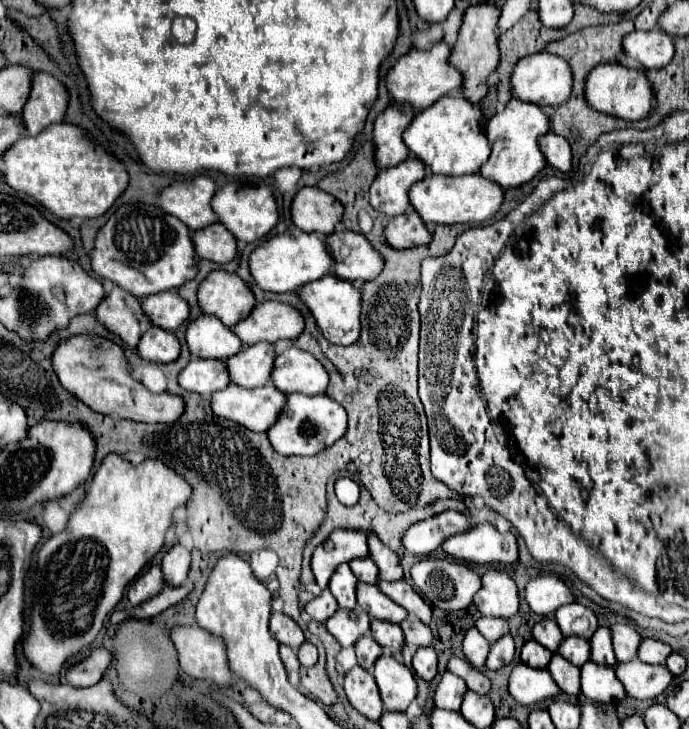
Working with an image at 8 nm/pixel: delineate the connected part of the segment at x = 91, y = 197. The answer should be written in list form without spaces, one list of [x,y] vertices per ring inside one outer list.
[[[55,123],[35,137],[15,141],[3,155],[1,173],[11,189],[29,195],[37,205],[65,221],[105,215],[129,183],[123,163],[105,153],[83,129],[71,123]]]

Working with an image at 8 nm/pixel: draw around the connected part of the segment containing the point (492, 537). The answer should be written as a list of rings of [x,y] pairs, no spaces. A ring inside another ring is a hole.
[[[477,525],[465,533],[453,535],[443,541],[441,551],[465,563],[515,563],[517,541],[513,533],[501,535],[493,525]]]

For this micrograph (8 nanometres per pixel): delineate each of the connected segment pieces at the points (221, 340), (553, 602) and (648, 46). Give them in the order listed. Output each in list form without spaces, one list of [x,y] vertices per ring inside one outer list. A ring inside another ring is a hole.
[[[199,315],[187,325],[185,341],[189,353],[201,359],[227,359],[239,353],[243,347],[241,341],[237,341],[233,329],[225,329],[225,325],[217,321],[217,317],[205,315]]]
[[[539,575],[525,585],[525,601],[537,615],[553,615],[561,605],[573,603],[571,589],[557,575]]]
[[[659,29],[633,31],[623,39],[623,51],[637,59],[643,69],[661,69],[673,57],[673,37]]]

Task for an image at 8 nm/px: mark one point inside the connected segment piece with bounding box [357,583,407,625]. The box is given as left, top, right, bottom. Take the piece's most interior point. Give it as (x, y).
(369, 598)

